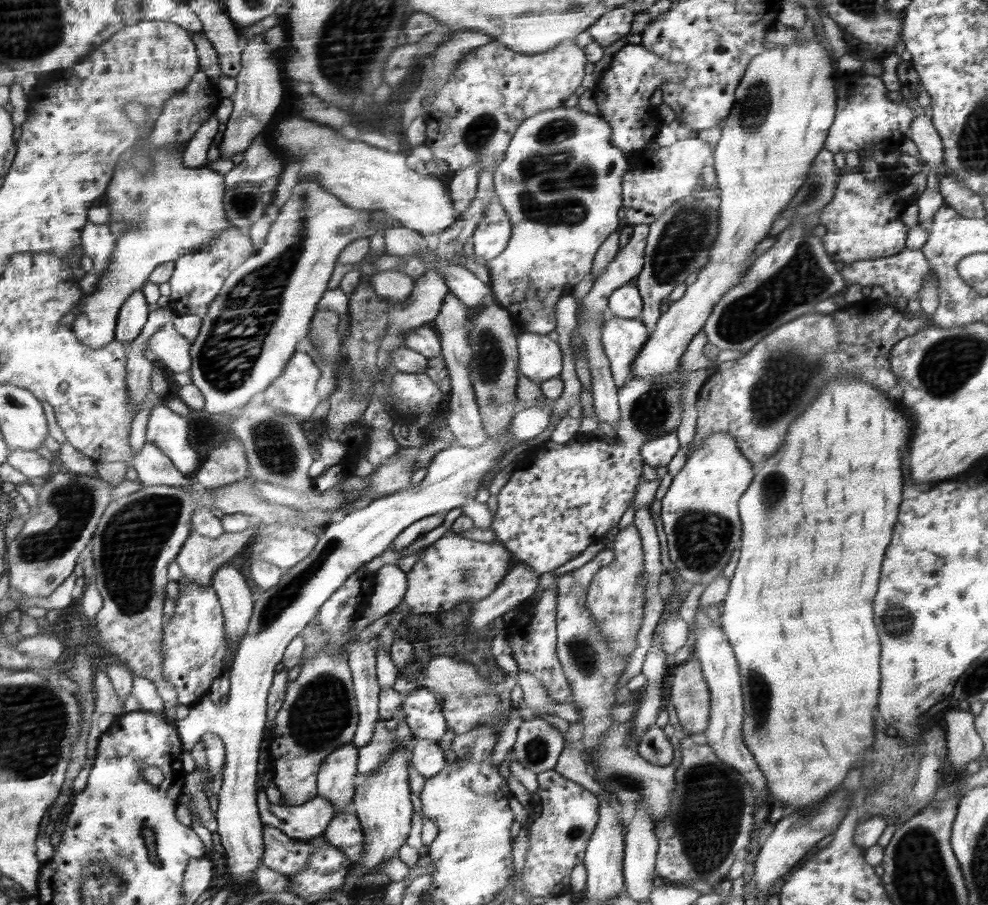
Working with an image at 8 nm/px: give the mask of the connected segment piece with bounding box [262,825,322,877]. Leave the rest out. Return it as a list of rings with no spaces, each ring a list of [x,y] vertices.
[[[266,825],[266,852],[262,853],[262,865],[278,871],[285,877],[306,868],[310,855],[314,853],[314,845],[322,843],[314,839],[310,843],[286,836],[274,826]]]

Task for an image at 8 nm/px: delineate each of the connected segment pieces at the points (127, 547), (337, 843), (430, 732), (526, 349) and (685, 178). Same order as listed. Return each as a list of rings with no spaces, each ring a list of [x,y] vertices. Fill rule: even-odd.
[[[199,485],[194,490],[185,490],[178,486],[152,486],[115,500],[111,503],[106,517],[99,526],[94,538],[93,555],[98,590],[105,598],[104,608],[98,613],[95,621],[102,638],[102,647],[106,648],[111,659],[122,660],[135,676],[150,678],[158,686],[158,692],[166,702],[165,712],[178,720],[180,699],[176,685],[164,675],[166,653],[164,653],[164,634],[166,627],[166,600],[168,600],[168,584],[171,578],[170,567],[177,562],[182,550],[185,550],[192,534],[195,532],[195,515],[201,509],[210,508],[216,512],[217,494],[213,490]]]
[[[351,810],[340,812],[334,816],[329,828],[321,836],[330,845],[342,850],[350,860],[358,860],[364,851],[363,834],[358,817]]]
[[[418,687],[406,694],[400,713],[414,739],[440,741],[448,728],[441,702],[430,689]]]
[[[525,331],[518,335],[518,368],[526,378],[542,383],[554,377],[560,377],[564,369],[564,355],[561,345],[545,334]]]
[[[699,137],[684,138],[670,144],[663,143],[655,156],[646,158],[645,163],[625,174],[624,198],[627,224],[632,226],[652,224],[664,213],[664,209],[674,204],[674,201],[692,195],[696,180],[710,156],[712,156],[712,146],[706,140],[701,140]]]

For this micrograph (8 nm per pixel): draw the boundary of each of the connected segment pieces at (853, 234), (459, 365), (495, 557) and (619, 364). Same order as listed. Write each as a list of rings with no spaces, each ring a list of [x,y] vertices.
[[[862,164],[848,170],[842,167],[840,179],[833,200],[820,213],[820,224],[826,227],[826,234],[821,238],[826,253],[834,262],[842,260],[843,264],[854,261],[874,260],[898,254],[906,248],[906,236],[909,227],[902,221],[908,200],[900,198],[896,190],[878,190],[888,176],[882,176],[881,168],[877,181],[870,181],[864,175]]]
[[[452,291],[446,293],[440,313],[434,319],[431,326],[441,337],[441,355],[446,362],[448,374],[451,380],[451,389],[449,390],[446,401],[450,408],[448,413],[448,430],[456,437],[455,444],[460,444],[468,448],[480,446],[486,442],[487,434],[481,422],[476,395],[474,395],[474,387],[472,387],[472,379],[470,379],[470,362],[472,362],[472,347],[470,347],[470,339],[468,332],[470,329],[466,327],[468,320],[471,318],[472,311],[466,306]]]
[[[451,530],[446,532],[440,540],[424,550],[420,559],[407,572],[405,611],[420,615],[447,612],[466,599],[470,599],[472,604],[478,603],[490,596],[505,580],[511,557],[512,554],[498,540],[492,543],[475,542]]]
[[[608,315],[601,330],[601,342],[605,347],[609,366],[617,388],[632,380],[630,365],[638,357],[648,340],[648,330],[640,318],[622,318]]]

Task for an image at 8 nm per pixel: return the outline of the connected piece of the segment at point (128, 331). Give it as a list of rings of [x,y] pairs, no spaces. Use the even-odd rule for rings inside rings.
[[[143,289],[136,291],[122,307],[117,339],[126,341],[128,344],[134,342],[142,335],[153,311],[153,306],[146,298],[146,292]]]

